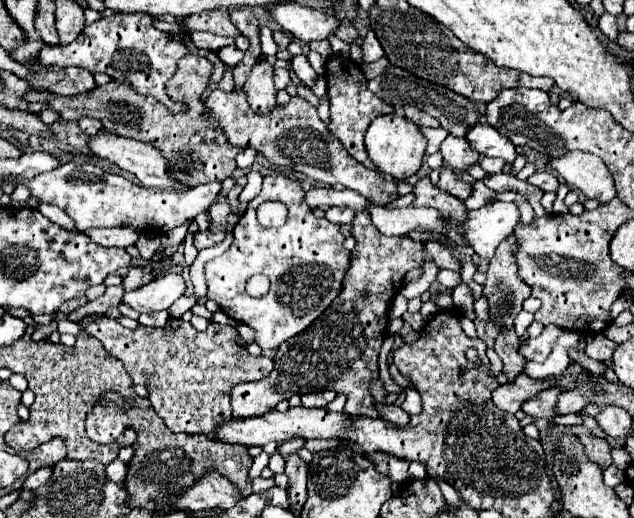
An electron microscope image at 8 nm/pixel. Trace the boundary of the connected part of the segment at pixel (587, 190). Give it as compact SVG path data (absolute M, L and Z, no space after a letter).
M570 151L558 159L548 161L552 171L560 175L570 187L578 187L586 199L608 203L616 197L614 179L604 161L584 151Z

